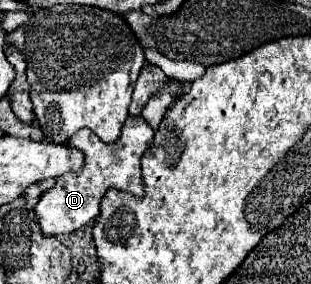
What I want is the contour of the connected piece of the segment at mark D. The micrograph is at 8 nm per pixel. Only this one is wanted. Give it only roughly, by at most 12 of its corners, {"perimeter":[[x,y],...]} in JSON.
{"perimeter":[[129,117],[115,143],[81,129],[79,173],[57,177],[35,207],[41,233],[73,233],[107,189],[143,197],[153,129]]}

